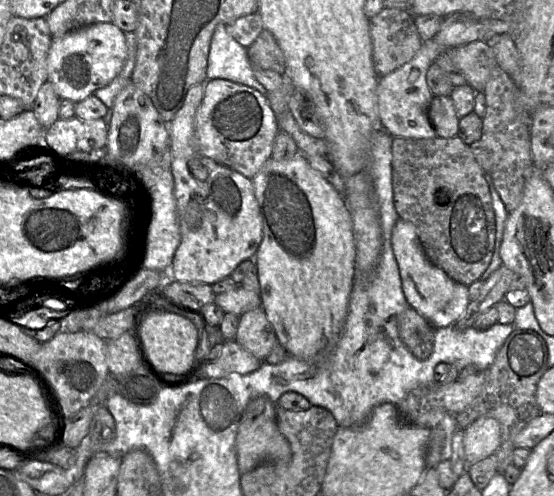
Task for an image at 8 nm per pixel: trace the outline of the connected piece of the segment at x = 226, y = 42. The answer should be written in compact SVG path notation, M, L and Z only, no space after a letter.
M222 23L216 26L211 38L206 78L229 80L251 87L264 95L267 93L254 77L246 48L227 33L226 24Z

